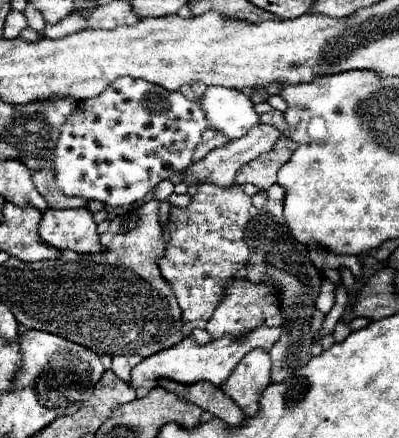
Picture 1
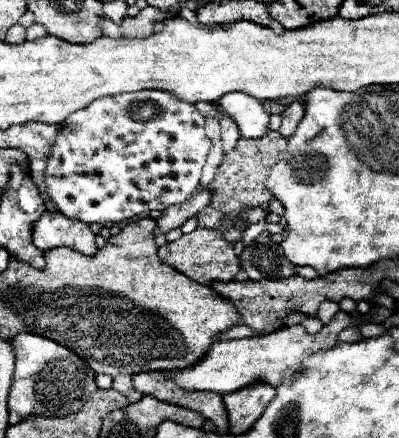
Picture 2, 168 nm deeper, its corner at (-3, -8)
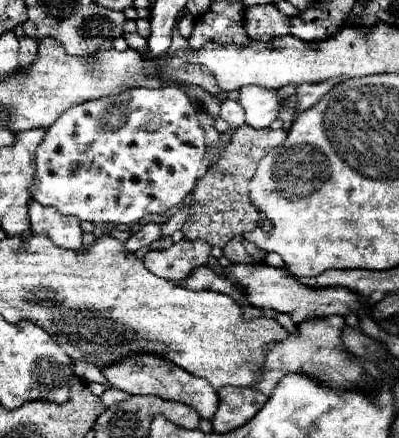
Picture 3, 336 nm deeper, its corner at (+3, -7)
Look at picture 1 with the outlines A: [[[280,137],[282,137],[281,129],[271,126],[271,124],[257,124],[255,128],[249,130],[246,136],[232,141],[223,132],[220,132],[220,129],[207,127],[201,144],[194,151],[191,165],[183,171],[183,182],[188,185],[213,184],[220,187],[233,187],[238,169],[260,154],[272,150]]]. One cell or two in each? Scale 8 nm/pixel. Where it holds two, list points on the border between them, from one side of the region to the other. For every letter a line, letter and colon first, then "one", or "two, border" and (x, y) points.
A: two, border (230, 140), (227, 144), (212, 149), (192, 163)

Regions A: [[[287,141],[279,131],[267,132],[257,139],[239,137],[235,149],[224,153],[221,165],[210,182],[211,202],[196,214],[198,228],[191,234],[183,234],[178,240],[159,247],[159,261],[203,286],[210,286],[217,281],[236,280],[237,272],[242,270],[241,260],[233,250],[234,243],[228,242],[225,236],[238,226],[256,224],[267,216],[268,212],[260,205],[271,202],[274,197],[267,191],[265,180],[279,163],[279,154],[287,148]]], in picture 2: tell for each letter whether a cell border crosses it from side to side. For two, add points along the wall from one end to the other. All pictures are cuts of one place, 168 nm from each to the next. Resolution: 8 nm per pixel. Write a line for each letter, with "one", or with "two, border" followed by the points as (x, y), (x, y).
A: two, border (259, 206), (246, 206), (234, 219), (226, 217), (216, 227), (198, 227)

